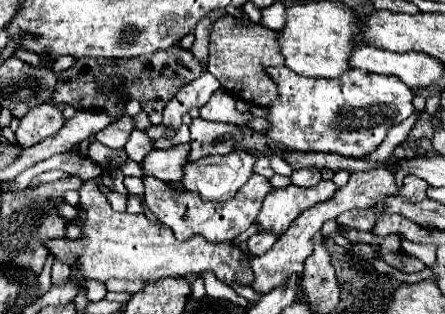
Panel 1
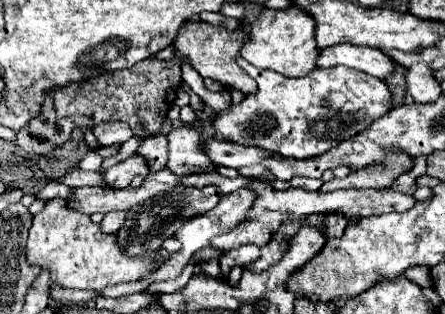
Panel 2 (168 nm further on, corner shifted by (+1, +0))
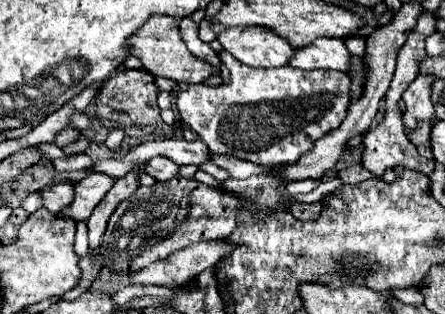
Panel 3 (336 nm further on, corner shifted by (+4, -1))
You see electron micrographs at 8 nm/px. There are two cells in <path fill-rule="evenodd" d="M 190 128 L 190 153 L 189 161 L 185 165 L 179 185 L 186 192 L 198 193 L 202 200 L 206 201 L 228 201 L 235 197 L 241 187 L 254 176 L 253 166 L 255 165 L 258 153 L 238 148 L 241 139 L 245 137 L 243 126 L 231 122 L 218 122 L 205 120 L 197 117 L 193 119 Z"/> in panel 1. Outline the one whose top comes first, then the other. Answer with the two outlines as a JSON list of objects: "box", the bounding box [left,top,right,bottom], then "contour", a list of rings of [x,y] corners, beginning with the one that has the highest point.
[{"box":[189,117,245,161],"contour":[[[197,117],[190,128],[189,161],[198,161],[202,157],[225,155],[238,149],[245,137],[243,126],[231,122],[218,122]]]},{"box":[179,148,258,201],"contour":[[[238,148],[225,155],[202,157],[198,161],[185,165],[184,174],[179,180],[179,185],[183,184],[181,187],[186,192],[198,193],[202,200],[228,201],[228,199],[235,197],[236,193],[249,181],[250,177],[254,176],[253,166],[258,159],[258,155],[258,153]]]}]

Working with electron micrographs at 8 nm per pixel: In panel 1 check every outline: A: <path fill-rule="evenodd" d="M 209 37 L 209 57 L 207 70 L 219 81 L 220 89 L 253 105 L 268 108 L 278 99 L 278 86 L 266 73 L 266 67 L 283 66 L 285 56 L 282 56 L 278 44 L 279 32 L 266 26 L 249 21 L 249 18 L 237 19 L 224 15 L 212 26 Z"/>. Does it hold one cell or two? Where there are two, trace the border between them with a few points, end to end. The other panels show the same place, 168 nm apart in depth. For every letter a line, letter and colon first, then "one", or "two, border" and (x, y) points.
A: one

